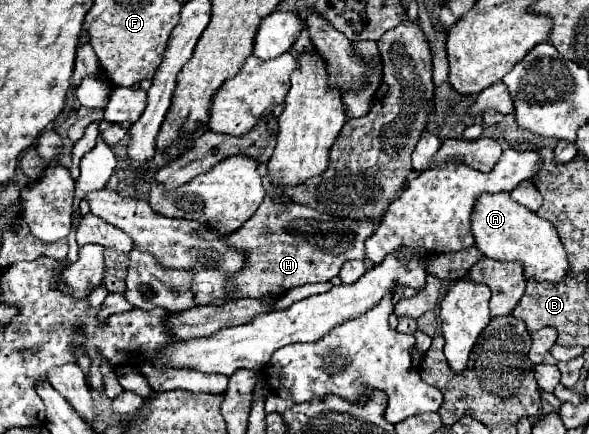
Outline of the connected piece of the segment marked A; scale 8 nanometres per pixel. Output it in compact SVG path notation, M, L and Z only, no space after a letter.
M508 192L480 194L472 210L472 236L474 244L492 260L516 260L524 264L524 276L544 282L562 280L568 268L564 246L556 236L550 222L538 218L532 210L516 204Z

